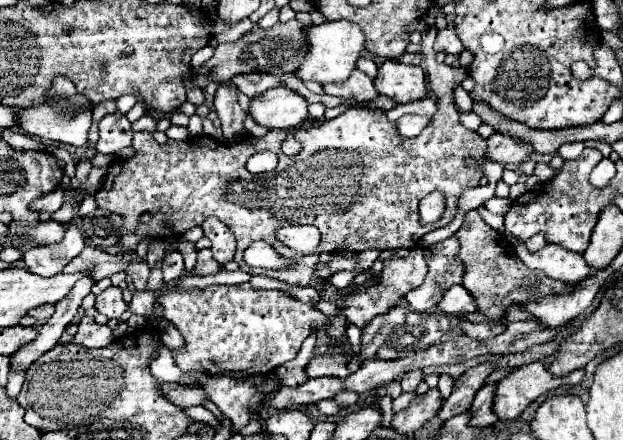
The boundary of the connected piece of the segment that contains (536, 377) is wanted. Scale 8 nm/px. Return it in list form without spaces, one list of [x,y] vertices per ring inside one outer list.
[[[534,361],[530,365],[522,365],[498,383],[494,411],[502,421],[516,419],[542,393],[558,389],[560,385],[580,385],[582,379],[584,369],[572,371],[566,377],[554,377],[548,371],[546,361]]]

